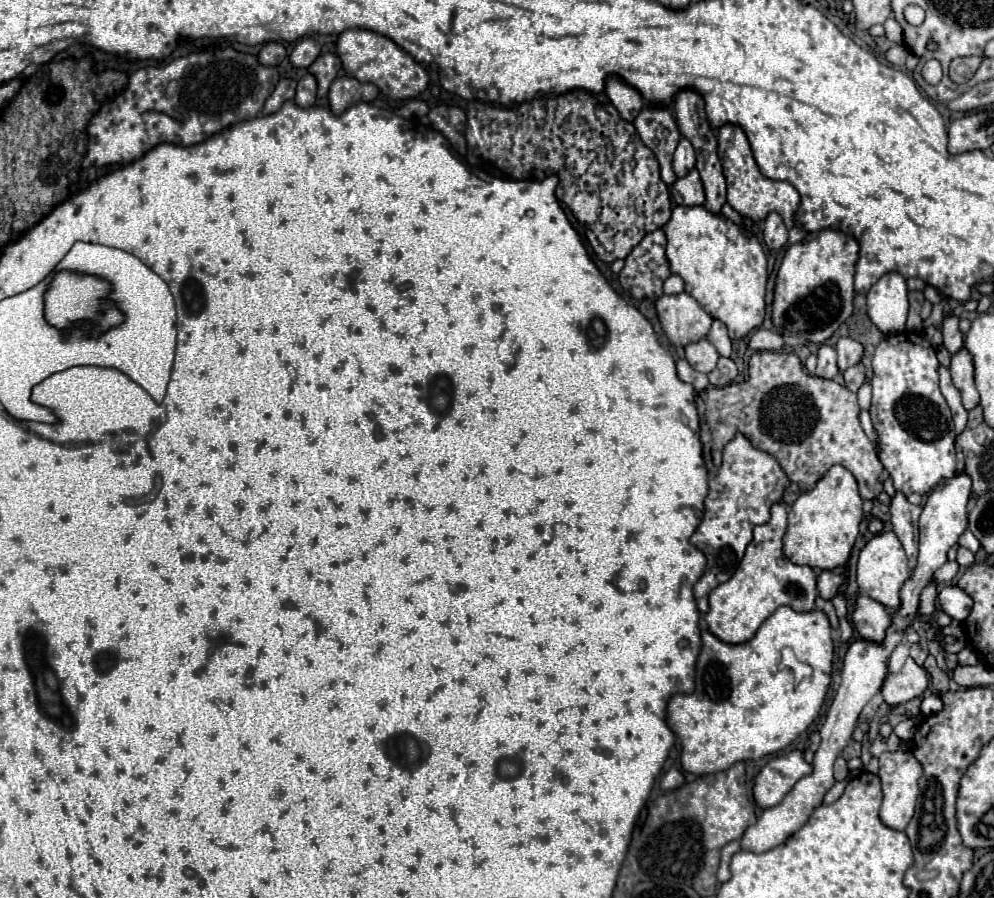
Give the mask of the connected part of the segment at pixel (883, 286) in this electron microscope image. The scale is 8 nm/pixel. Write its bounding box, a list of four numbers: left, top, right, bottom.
[868,272,908,334]

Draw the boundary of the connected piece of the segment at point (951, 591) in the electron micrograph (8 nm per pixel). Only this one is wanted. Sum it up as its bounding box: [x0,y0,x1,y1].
[938,586,974,622]

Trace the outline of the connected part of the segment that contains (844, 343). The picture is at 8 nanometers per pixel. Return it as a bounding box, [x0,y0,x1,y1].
[836,338,862,372]

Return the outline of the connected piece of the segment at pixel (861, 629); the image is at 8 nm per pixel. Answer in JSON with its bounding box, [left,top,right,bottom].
[852,596,892,642]

